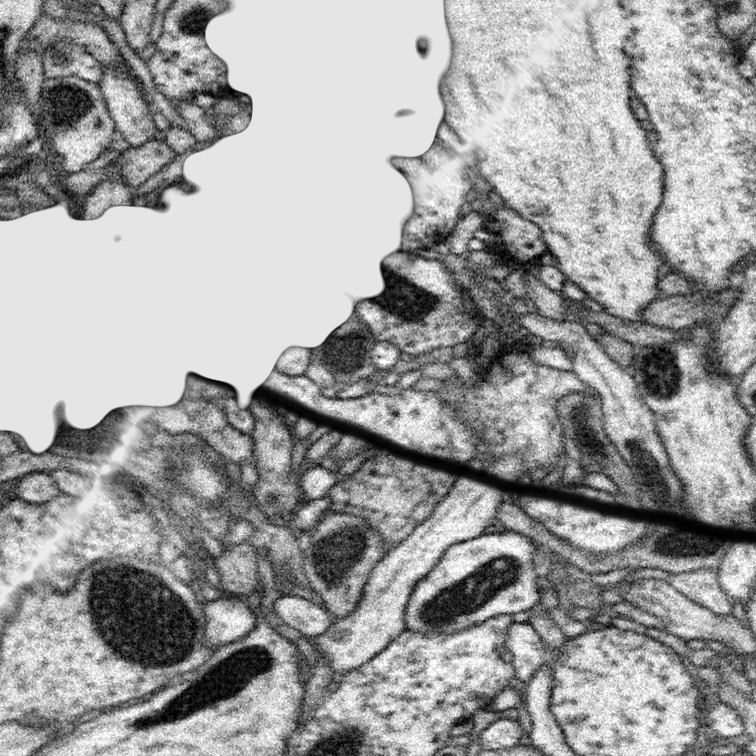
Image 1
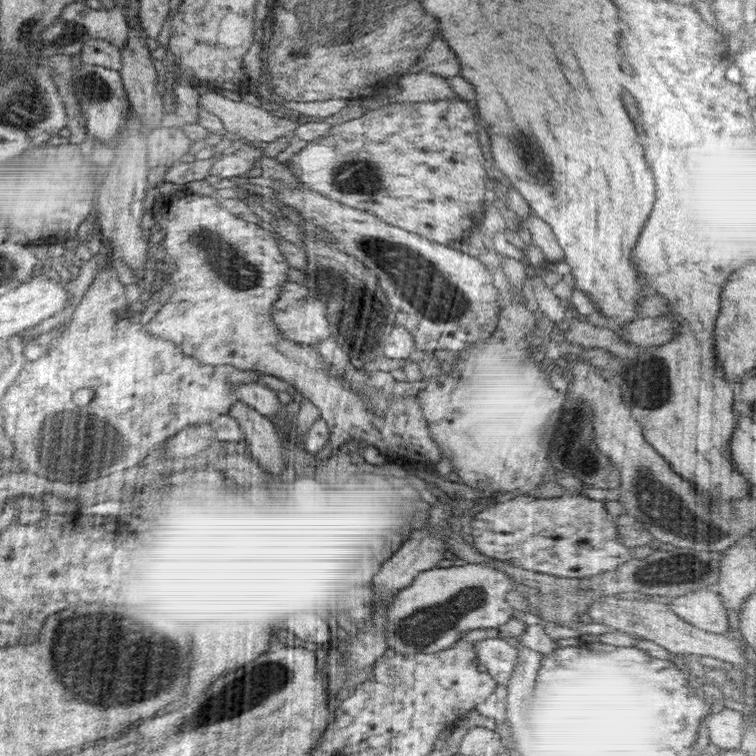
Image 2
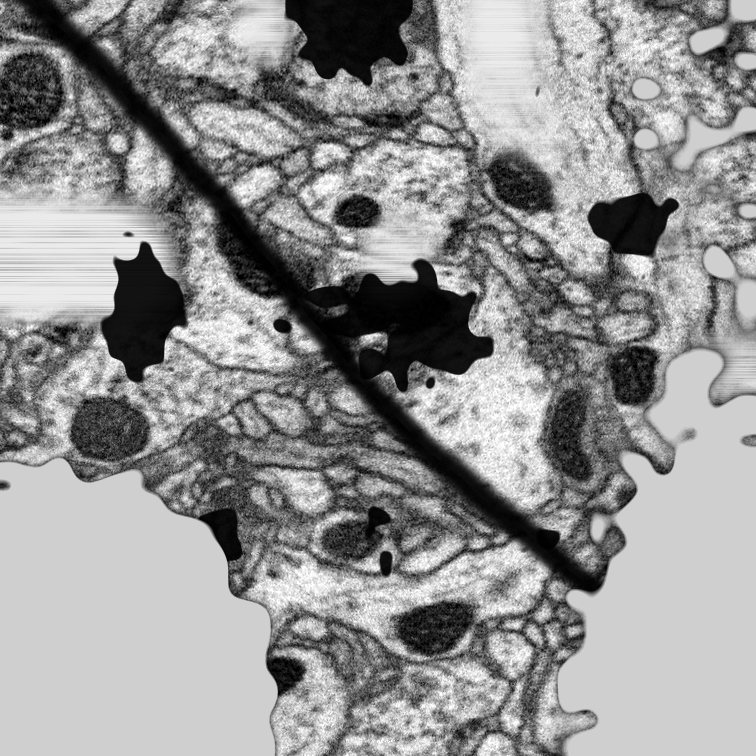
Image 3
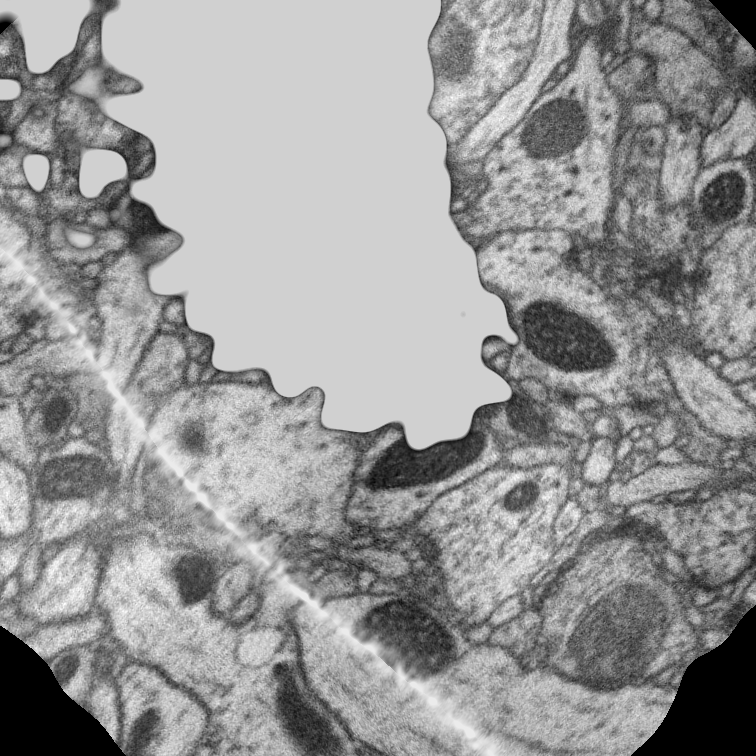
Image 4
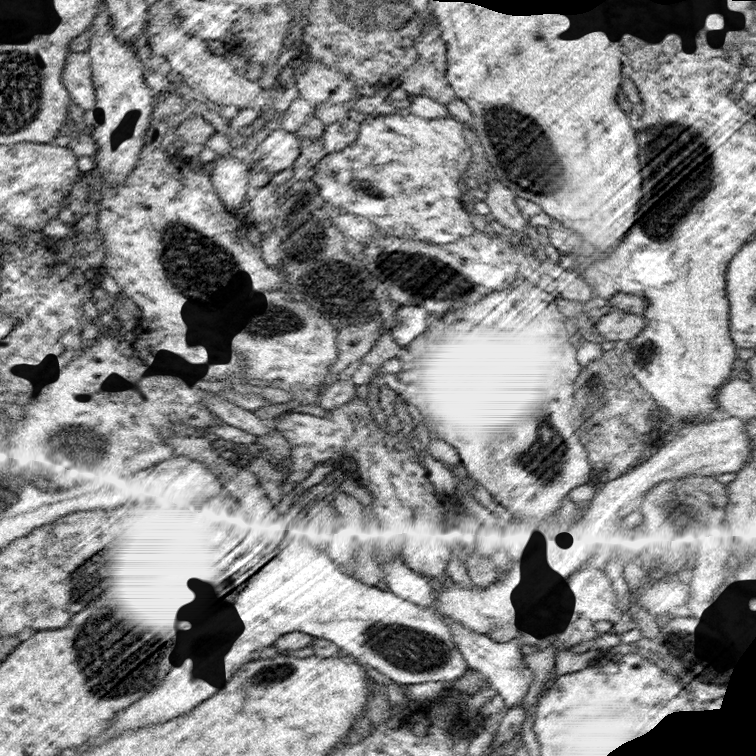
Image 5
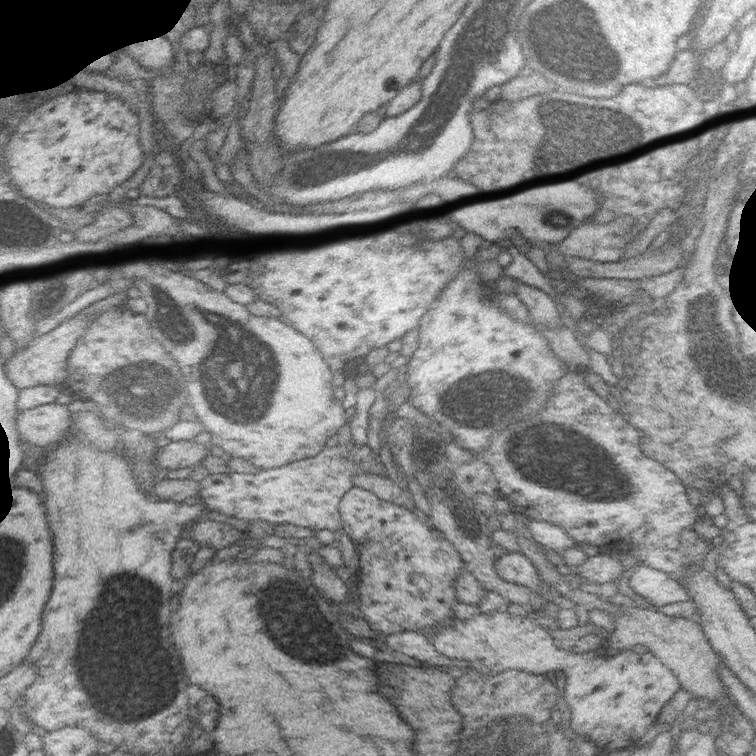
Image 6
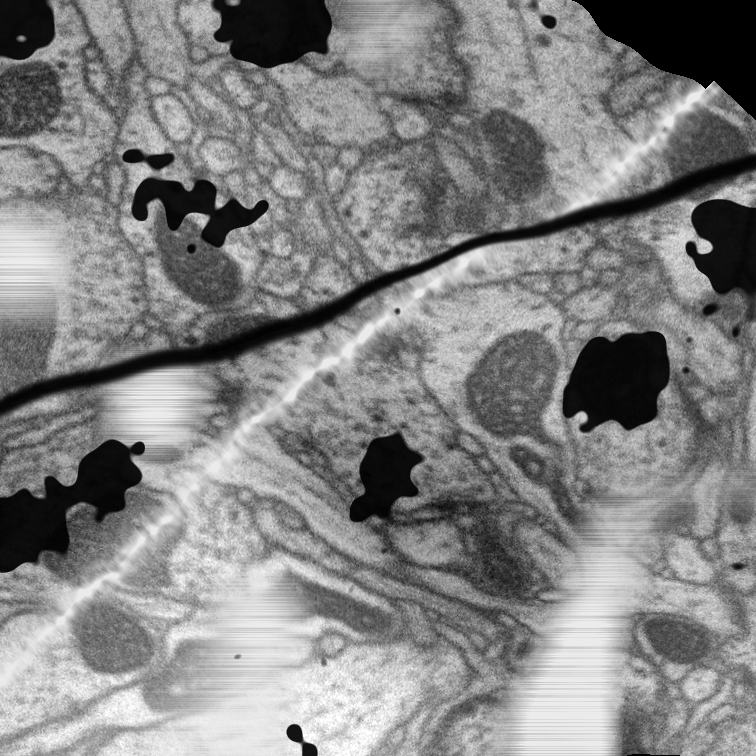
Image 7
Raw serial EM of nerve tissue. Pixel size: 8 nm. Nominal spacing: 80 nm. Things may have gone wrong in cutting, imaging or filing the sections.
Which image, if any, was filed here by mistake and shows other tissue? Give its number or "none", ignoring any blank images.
none

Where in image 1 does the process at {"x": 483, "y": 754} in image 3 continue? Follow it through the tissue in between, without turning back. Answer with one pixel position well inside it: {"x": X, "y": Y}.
{"x": 504, "y": 735}

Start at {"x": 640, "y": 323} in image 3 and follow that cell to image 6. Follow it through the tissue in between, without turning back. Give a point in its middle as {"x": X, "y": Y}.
{"x": 182, "y": 454}

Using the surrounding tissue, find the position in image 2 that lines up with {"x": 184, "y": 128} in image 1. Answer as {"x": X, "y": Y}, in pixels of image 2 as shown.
{"x": 191, "y": 117}

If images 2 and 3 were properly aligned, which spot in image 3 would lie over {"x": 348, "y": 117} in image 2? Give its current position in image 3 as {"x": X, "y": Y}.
{"x": 364, "y": 142}

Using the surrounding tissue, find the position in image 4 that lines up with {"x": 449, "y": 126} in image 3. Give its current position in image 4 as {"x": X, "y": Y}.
{"x": 498, "y": 632}

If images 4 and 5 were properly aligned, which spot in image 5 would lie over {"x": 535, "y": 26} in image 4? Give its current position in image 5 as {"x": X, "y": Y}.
{"x": 31, "y": 537}

